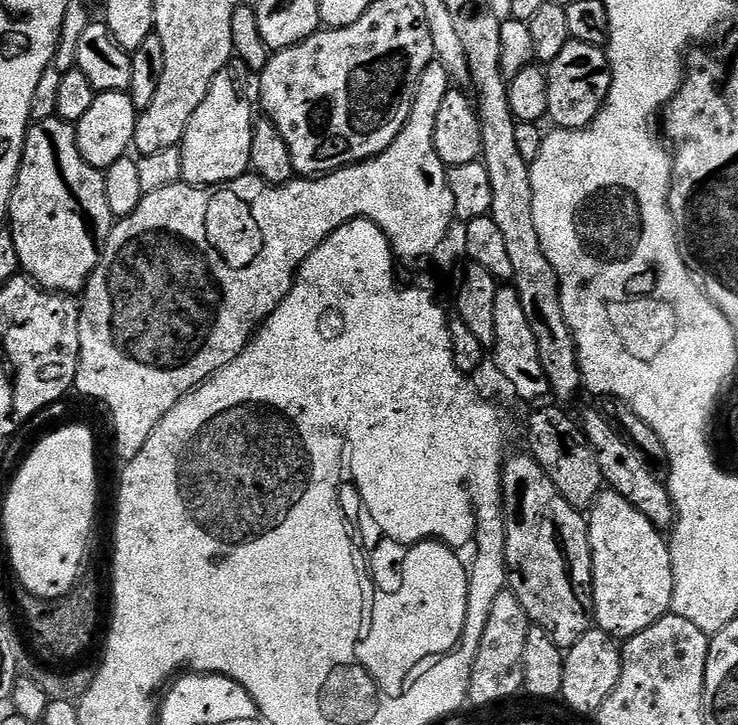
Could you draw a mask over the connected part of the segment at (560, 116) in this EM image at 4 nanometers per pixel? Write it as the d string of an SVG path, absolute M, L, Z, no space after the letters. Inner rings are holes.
M571 39L566 46L566 50L562 50L562 54L558 54L558 58L554 58L554 62L547 65L546 71L548 74L547 119L549 121L553 120L556 123L553 125L560 130L575 130L584 128L587 124L592 124L606 102L610 82L612 81L612 68L608 64L607 51L604 48L595 48L586 42Z

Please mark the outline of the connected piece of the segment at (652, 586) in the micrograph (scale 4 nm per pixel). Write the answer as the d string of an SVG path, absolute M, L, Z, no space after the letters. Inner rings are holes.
M611 490L601 491L600 496L586 516L588 522L588 545L592 547L592 610L594 624L607 636L623 642L634 634L646 630L654 622L669 615L674 594L674 570L668 549L669 541L661 529L655 528L622 494Z

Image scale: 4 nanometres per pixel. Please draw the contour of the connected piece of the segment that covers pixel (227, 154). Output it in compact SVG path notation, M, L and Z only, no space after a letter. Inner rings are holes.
M237 60L229 61L215 75L206 98L187 123L186 132L178 145L182 154L183 183L196 187L215 187L236 180L249 171L255 121L246 90L248 79L248 69Z

